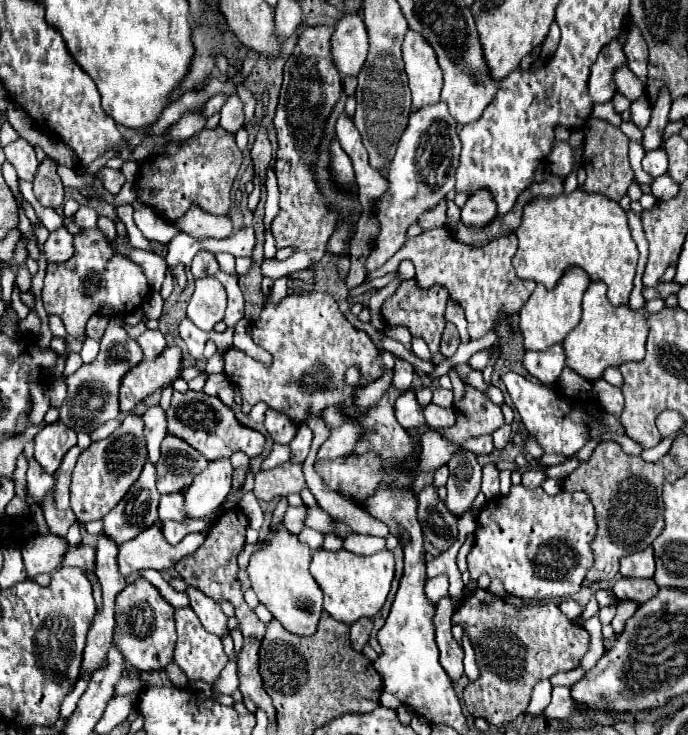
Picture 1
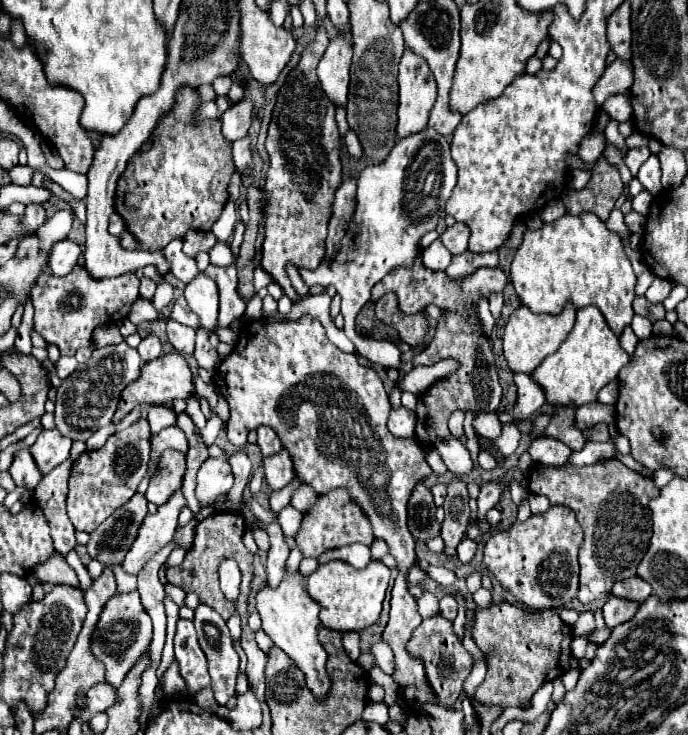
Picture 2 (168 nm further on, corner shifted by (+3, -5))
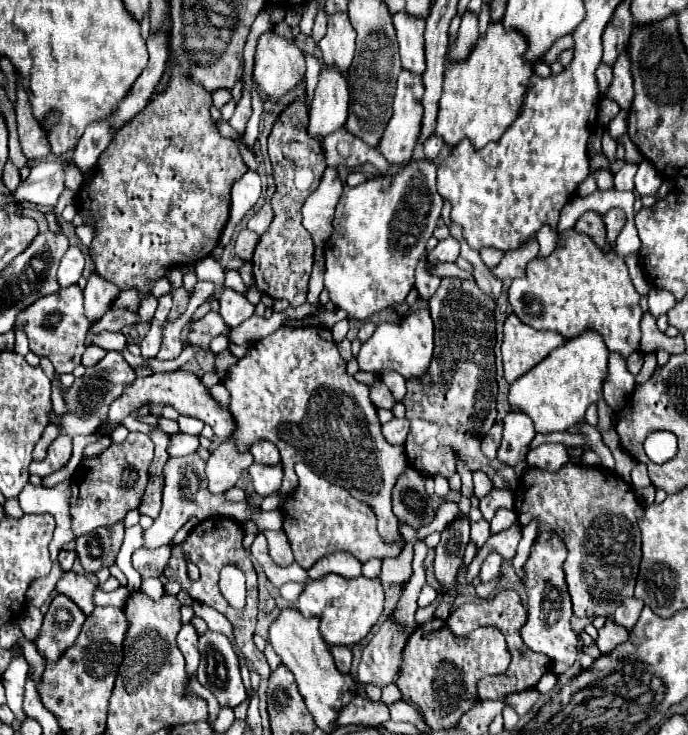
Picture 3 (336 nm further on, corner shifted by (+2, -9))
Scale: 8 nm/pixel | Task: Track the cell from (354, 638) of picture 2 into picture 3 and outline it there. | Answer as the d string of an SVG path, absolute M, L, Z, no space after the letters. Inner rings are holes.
M334 645L334 647L330 647L330 653L334 655L336 667L338 667L342 673L350 673L352 649L346 649L346 645Z

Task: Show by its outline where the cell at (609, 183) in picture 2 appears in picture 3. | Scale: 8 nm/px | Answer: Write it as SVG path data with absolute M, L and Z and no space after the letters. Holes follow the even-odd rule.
M586 211L576 221L574 229L580 231L580 233L590 235L598 247L604 247L604 243L606 243L606 225L604 225L604 219L598 211Z

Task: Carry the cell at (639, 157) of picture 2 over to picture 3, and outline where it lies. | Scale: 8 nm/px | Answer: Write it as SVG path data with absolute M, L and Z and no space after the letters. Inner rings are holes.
M624 163L624 167L614 175L614 187L622 189L622 191L632 191L636 171L638 171L636 163Z

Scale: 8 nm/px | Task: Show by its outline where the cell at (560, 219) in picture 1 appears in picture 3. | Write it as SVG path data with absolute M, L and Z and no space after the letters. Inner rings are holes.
M568 229L560 233L558 247L548 257L536 257L528 263L526 275L510 285L510 305L514 313L534 329L552 329L566 339L576 337L584 329L602 333L610 351L628 357L640 343L642 309L628 267L616 251L602 251L590 237Z

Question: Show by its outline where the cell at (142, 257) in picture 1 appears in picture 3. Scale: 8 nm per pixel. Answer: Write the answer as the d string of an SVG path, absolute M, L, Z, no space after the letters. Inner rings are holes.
M148 293L142 301L140 301L140 309L138 309L138 317L140 317L140 321L144 321L144 323L148 323L150 321L150 317L154 315L154 311L156 311L156 297L152 295L152 293Z

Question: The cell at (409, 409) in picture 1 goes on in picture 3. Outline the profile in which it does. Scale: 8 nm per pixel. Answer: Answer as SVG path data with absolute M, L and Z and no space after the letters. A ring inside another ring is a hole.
M392 419L382 425L382 433L386 441L392 445L404 445L408 429L410 429L410 423L406 419Z

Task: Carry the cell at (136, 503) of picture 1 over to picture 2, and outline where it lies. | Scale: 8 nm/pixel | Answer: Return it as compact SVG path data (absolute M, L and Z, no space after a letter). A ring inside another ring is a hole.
M133 495L113 517L105 519L87 543L87 553L105 567L113 567L125 559L131 543L137 537L143 517L147 515L147 501L143 495Z

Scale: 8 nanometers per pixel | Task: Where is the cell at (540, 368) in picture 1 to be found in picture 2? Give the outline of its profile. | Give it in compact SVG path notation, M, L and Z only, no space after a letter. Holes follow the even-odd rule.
M517 373L515 385L517 385L517 403L511 411L507 411L503 417L499 417L503 423L529 421L545 405L545 395L541 393L541 387L531 379L531 375L525 375L525 373L519 375Z

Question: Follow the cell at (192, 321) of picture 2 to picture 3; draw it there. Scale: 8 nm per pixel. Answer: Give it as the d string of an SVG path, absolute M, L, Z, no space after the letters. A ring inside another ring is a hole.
M210 311L208 315L204 315L198 321L190 323L190 331L188 331L188 343L190 345L198 345L202 349L208 349L210 339L216 335L226 333L226 323L222 321L220 313Z

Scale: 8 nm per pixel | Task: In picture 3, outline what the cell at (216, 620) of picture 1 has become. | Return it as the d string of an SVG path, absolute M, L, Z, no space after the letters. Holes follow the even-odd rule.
M208 629L200 635L200 653L202 661L198 667L198 681L216 695L222 707L236 707L242 703L246 699L246 689L230 639Z

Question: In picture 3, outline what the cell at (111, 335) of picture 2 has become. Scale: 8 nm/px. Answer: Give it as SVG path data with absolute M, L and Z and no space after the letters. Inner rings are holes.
M88 345L88 349L86 349L84 355L82 355L82 365L84 365L84 367L96 365L104 355L106 355L106 349L102 349L102 347L98 347L98 345Z

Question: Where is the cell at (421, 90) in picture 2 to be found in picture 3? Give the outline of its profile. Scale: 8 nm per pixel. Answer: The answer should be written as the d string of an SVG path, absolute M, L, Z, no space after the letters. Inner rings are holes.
M402 69L396 85L396 95L394 95L394 105L392 105L392 119L388 121L388 127L380 139L380 153L388 159L388 163L406 163L412 159L414 147L418 143L420 131L422 131L422 95L424 95L424 85L422 85L422 75L410 73L408 69Z

